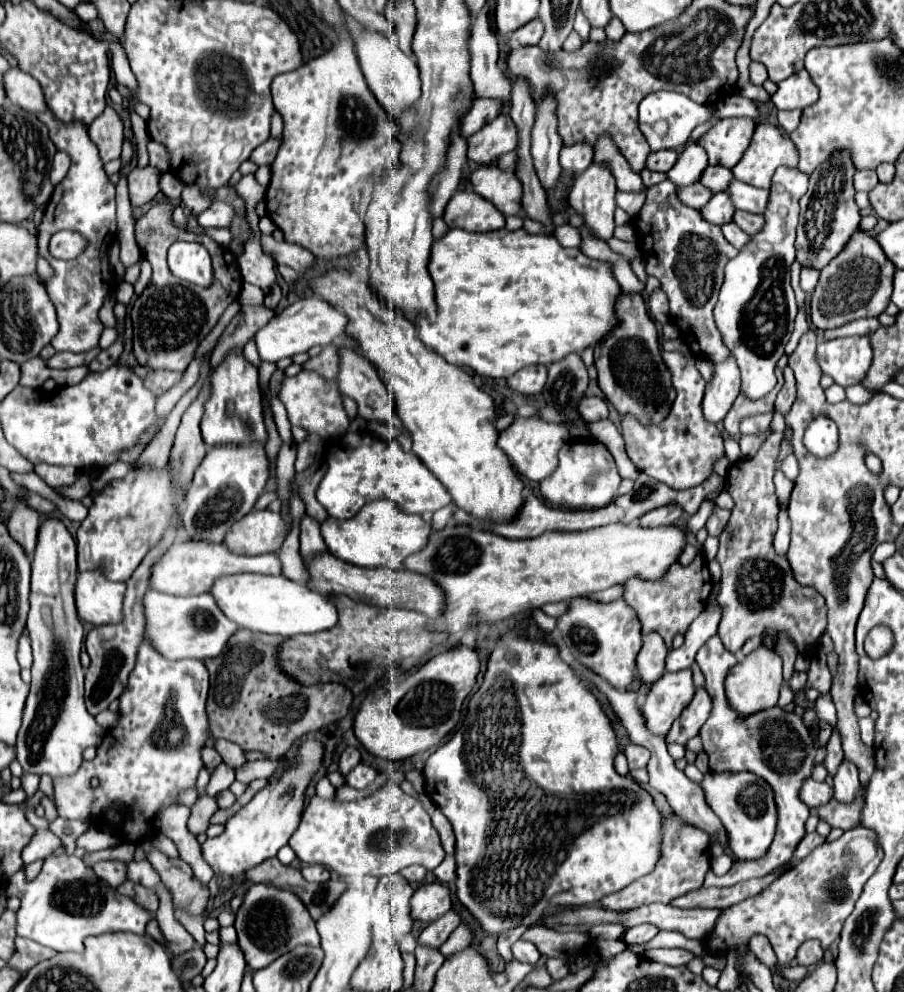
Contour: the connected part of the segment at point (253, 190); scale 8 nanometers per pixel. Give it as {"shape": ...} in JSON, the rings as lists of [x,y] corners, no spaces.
{"shape":[[[251,173],[251,175],[243,175],[243,177],[241,177],[241,181],[235,185],[235,191],[245,199],[247,217],[253,221],[251,225],[257,225],[259,217],[253,213],[253,205],[265,197],[265,187],[261,187],[261,185],[255,181],[255,175]]]}

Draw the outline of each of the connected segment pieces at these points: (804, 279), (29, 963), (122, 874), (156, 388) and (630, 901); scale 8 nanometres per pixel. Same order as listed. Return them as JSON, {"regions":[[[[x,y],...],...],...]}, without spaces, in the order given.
{"regions":[[[[803,269],[803,273],[801,273],[801,289],[807,295],[811,295],[811,291],[815,291],[817,283],[819,283],[819,273],[813,271],[813,269]]],[[[17,937],[15,939],[15,953],[13,957],[7,961],[7,969],[13,969],[21,975],[25,975],[31,967],[35,967],[39,961],[45,961],[45,959],[51,959],[55,955],[53,949],[49,947],[43,947],[31,939],[21,939]]],[[[99,861],[93,865],[93,871],[111,887],[119,887],[127,879],[127,865],[121,861]]],[[[153,371],[147,379],[145,379],[145,385],[155,393],[155,395],[161,395],[163,391],[167,391],[171,385],[175,385],[179,379],[181,379],[183,373],[177,373],[177,371]]],[[[673,811],[671,815],[663,817],[663,823],[661,823],[661,855],[655,865],[655,871],[627,885],[623,891],[617,891],[615,895],[605,895],[601,899],[601,905],[605,905],[607,909],[625,911],[625,909],[635,909],[647,903],[671,903],[679,895],[701,889],[709,867],[711,867],[709,835],[705,831],[699,831],[699,827],[691,823],[683,823],[683,819],[679,819]]]]}

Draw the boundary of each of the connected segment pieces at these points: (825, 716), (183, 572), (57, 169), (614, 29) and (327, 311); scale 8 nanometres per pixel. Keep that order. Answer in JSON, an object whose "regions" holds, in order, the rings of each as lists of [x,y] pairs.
{"regions":[[[[821,693],[815,701],[815,711],[819,715],[819,719],[831,723],[833,727],[837,725],[837,715],[835,715],[835,705],[831,701],[831,695],[829,693]]],[[[183,541],[171,547],[155,565],[151,575],[151,587],[169,595],[201,595],[209,593],[215,579],[237,575],[237,573],[263,573],[263,575],[283,575],[283,565],[277,553],[265,555],[237,555],[225,543],[199,543],[199,541]]],[[[59,151],[59,153],[55,155],[53,169],[51,169],[51,183],[53,183],[53,185],[59,185],[61,179],[65,179],[69,167],[71,167],[71,157],[69,157],[65,151]]],[[[613,17],[613,19],[607,23],[605,33],[607,33],[607,39],[615,41],[615,39],[621,39],[621,37],[625,35],[625,27],[623,27],[623,23],[619,23],[619,19]]],[[[305,297],[285,307],[279,315],[275,315],[265,327],[255,333],[255,345],[261,361],[279,361],[285,357],[293,357],[297,353],[307,353],[315,345],[331,345],[339,335],[345,333],[347,317],[319,297]]]]}

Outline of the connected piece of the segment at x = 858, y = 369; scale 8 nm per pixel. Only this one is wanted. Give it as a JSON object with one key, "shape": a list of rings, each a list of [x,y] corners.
{"shape":[[[861,335],[821,341],[817,345],[817,361],[821,371],[831,375],[841,387],[861,383],[871,365],[871,357],[873,351],[869,339]]]}

